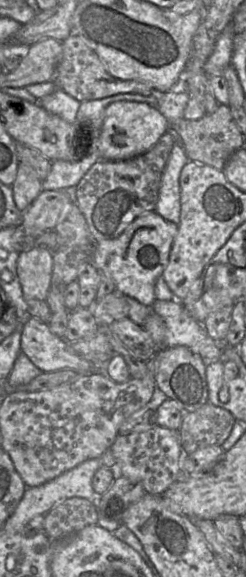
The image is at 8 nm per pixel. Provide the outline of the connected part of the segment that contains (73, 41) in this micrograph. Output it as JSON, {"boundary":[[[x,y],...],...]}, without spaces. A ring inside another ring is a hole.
{"boundary":[[[74,33],[62,42],[62,53],[53,79],[58,89],[78,100],[89,101],[110,97],[117,94],[135,93],[143,96],[163,94],[137,81],[125,81],[112,76],[96,52],[85,42],[85,39]]]}

